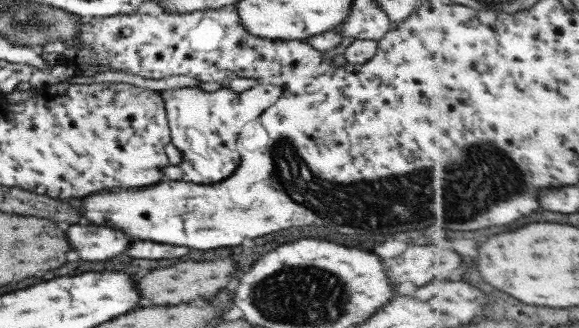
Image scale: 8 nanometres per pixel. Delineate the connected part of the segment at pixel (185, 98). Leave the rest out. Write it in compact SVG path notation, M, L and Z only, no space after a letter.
M225 84L205 88L170 88L162 91L160 94L171 143L181 153L181 161L178 164L168 164L165 167L165 178L212 185L230 177L238 167L237 137L241 128L274 104L280 93L280 86L269 84L254 84L240 93L232 91Z

